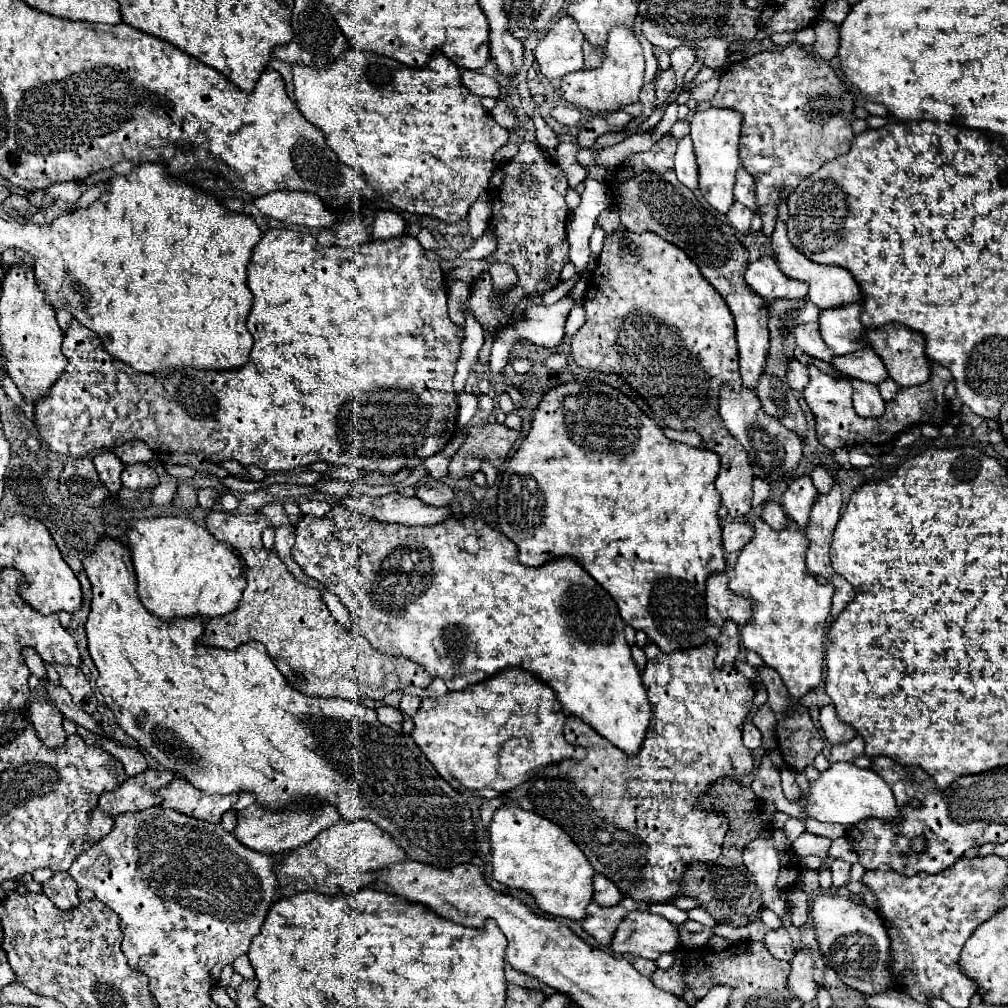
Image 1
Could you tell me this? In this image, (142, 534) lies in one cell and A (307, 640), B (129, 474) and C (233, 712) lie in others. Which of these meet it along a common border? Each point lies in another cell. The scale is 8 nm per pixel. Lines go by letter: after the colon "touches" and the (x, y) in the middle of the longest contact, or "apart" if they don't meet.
A: touches (243, 571)
B: apart
C: touches (140, 598)

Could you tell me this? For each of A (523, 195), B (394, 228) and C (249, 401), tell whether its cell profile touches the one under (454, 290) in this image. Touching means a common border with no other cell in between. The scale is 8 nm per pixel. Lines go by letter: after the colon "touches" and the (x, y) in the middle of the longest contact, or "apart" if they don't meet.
A: touches (464, 302)
B: apart
C: touches (447, 308)

